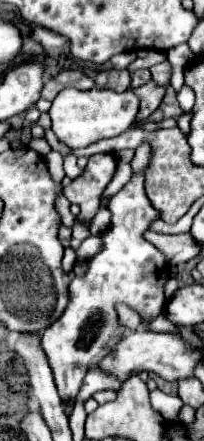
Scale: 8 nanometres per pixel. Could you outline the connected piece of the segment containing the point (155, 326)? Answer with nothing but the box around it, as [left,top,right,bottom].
[146,313,176,331]

